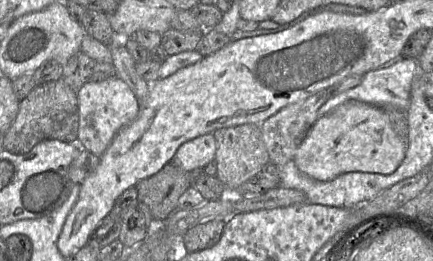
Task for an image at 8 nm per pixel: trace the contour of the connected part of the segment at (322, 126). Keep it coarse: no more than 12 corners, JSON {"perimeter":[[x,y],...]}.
{"perimeter":[[384,109],[319,116],[293,161],[309,177],[391,174],[406,139]]}

